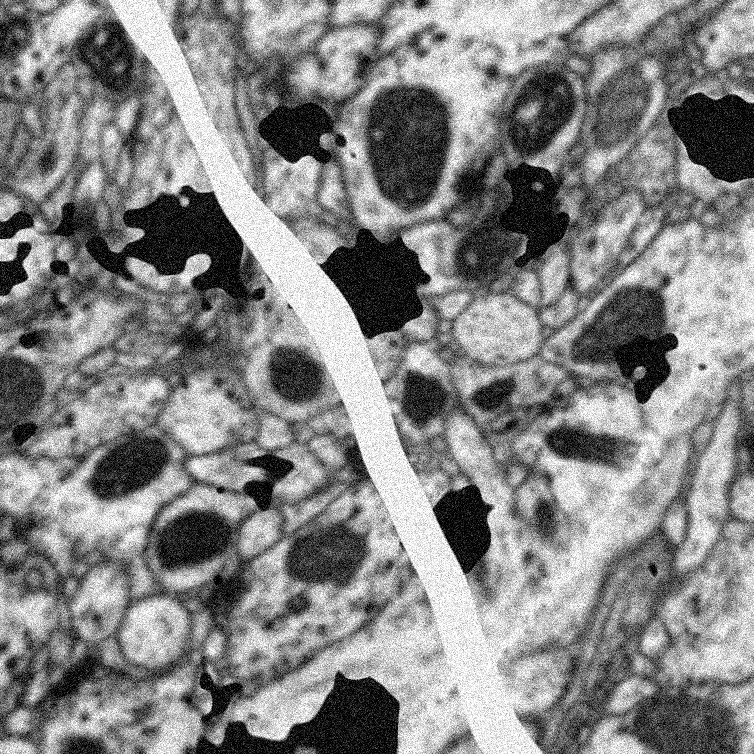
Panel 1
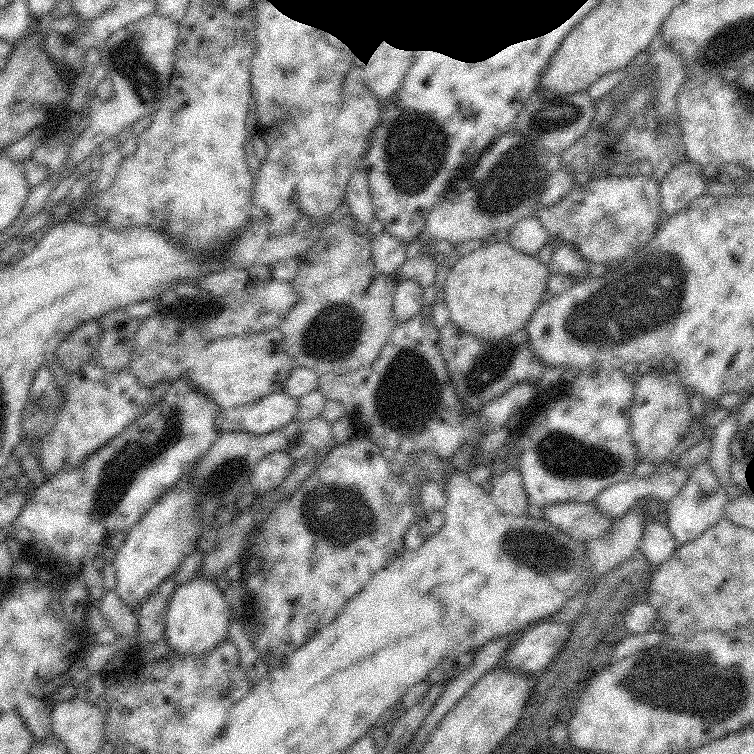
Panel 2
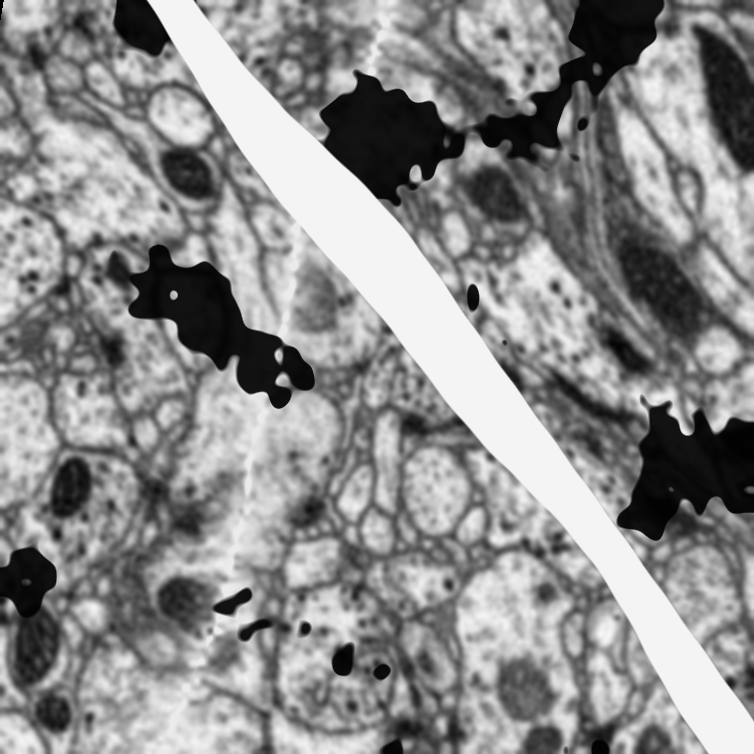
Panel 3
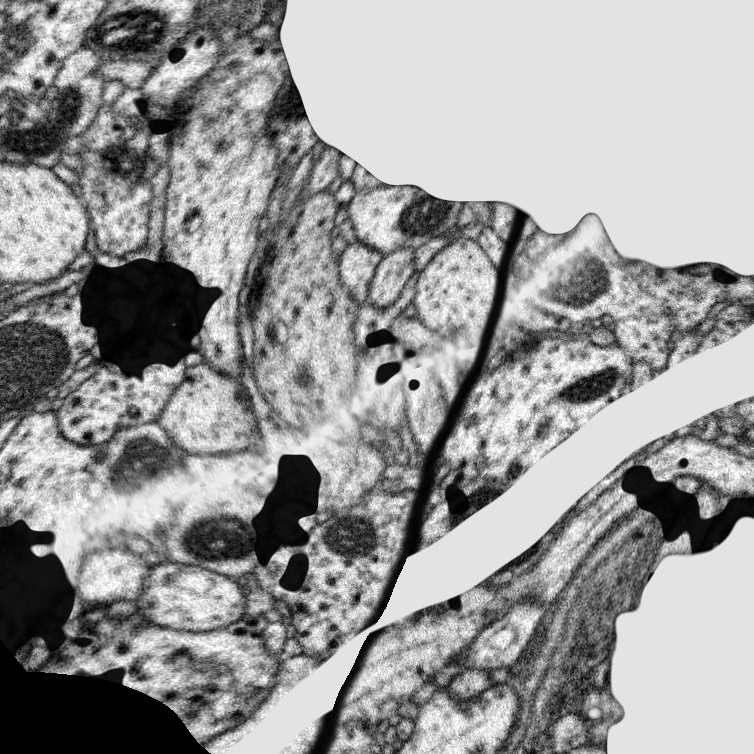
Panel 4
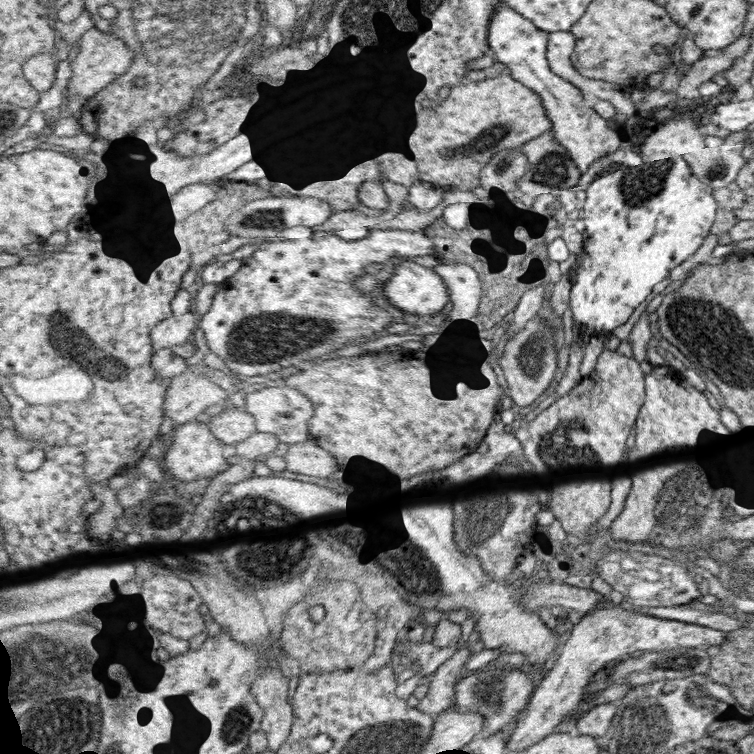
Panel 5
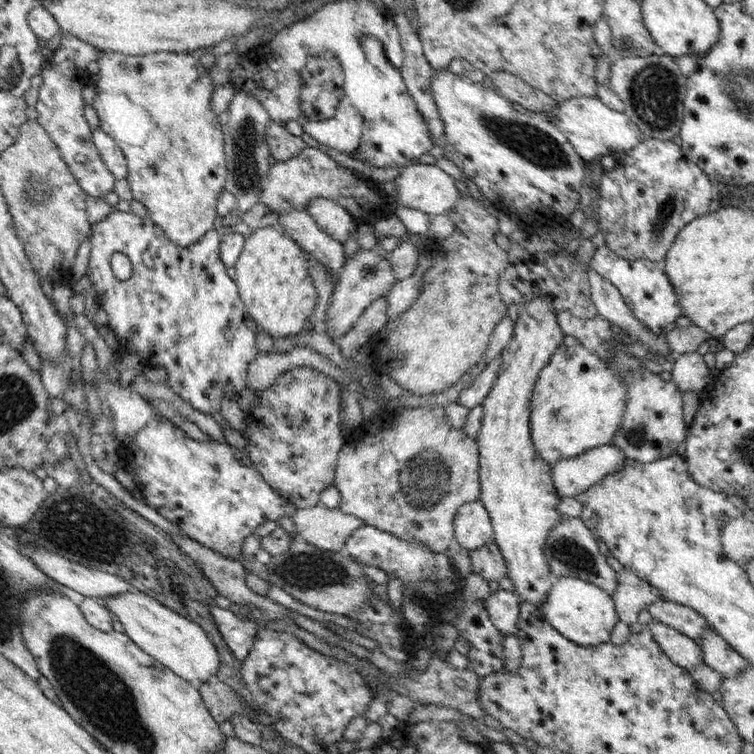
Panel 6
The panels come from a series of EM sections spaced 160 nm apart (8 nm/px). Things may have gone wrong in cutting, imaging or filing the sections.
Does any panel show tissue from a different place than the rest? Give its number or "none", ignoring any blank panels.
5

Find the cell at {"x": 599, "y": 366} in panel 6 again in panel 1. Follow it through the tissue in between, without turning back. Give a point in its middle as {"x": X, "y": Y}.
{"x": 213, "y": 406}

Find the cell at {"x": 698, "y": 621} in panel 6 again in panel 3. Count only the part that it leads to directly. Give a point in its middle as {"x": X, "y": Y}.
{"x": 190, "y": 179}

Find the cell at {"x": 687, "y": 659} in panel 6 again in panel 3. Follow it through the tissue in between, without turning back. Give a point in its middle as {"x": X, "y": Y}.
{"x": 101, "y": 81}

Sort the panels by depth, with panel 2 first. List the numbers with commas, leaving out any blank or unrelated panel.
2, 1, 4, 3, 6

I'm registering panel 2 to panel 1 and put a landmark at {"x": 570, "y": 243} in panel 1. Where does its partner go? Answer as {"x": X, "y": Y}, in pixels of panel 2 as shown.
{"x": 583, "y": 202}

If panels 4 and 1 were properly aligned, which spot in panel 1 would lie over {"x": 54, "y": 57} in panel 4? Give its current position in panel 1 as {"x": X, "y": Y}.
{"x": 47, "y": 73}

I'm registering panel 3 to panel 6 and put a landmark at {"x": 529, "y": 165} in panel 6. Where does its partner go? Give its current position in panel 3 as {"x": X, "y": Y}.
{"x": 185, "y": 568}

